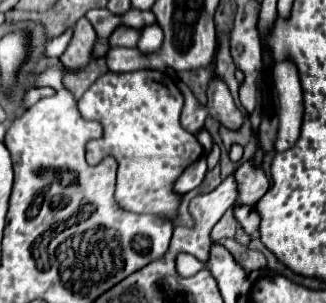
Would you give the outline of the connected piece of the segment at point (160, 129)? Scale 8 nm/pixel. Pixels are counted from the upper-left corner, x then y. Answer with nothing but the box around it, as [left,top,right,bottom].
[77,69,203,216]

